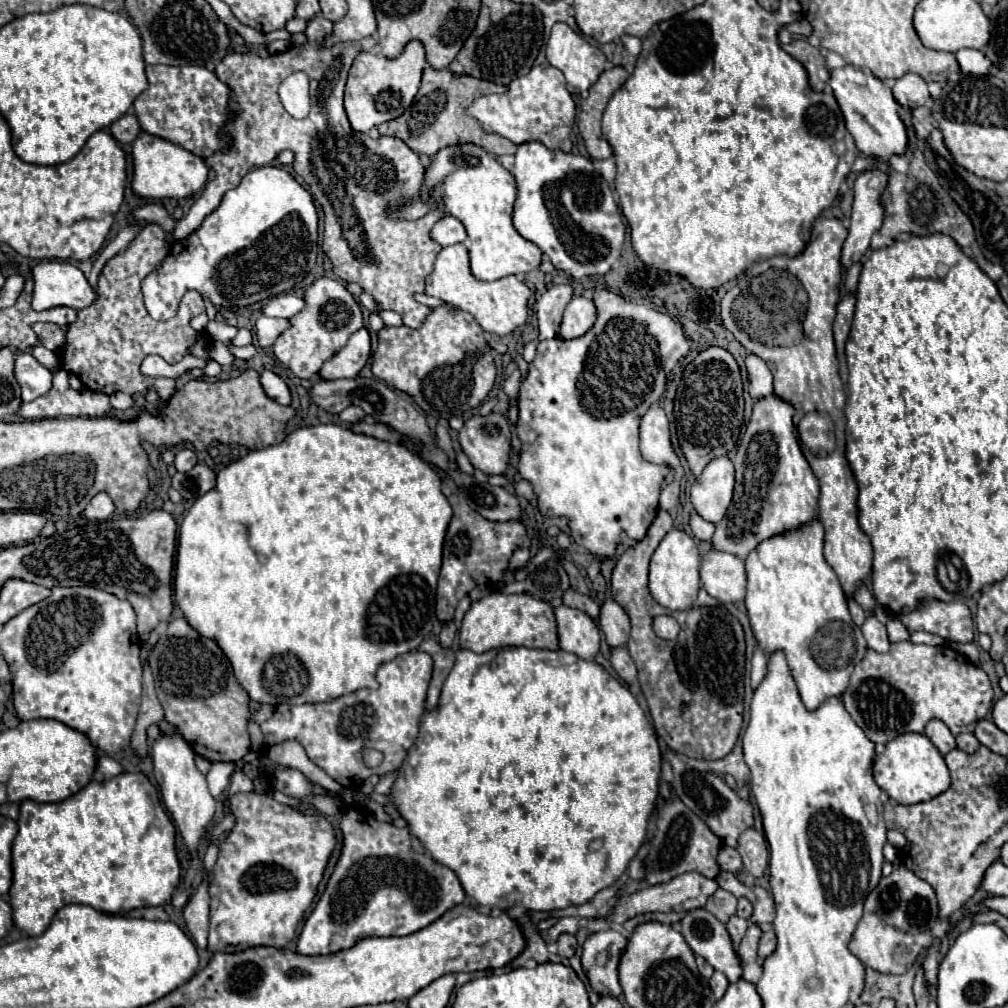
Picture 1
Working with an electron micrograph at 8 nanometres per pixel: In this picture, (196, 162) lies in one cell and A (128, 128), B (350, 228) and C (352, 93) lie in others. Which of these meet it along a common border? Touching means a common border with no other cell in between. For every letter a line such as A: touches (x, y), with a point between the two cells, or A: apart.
A: touches (135, 137)
B: touches (208, 180)
C: apart

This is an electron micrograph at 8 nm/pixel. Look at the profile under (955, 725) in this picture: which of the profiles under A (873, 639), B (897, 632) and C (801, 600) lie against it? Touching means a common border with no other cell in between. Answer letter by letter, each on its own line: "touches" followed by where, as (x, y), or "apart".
A: touches (880, 652)
B: touches (899, 641)
C: touches (853, 670)

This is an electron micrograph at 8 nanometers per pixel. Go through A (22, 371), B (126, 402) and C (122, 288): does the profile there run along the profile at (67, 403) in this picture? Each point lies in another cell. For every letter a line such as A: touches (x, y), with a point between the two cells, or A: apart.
A: touches (42, 394)
B: touches (110, 402)
C: touches (97, 390)

